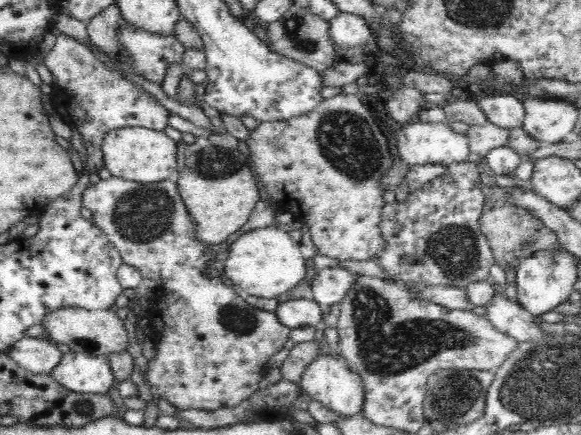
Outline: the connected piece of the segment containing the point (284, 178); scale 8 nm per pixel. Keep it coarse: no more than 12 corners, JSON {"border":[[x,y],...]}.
{"border":[[339,93],[246,143],[276,210],[320,254],[370,259],[393,166]]}

